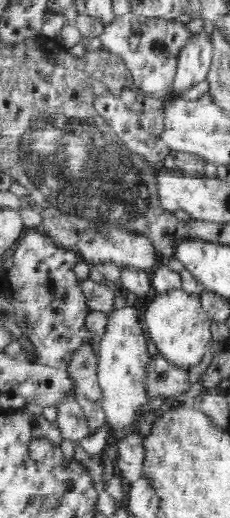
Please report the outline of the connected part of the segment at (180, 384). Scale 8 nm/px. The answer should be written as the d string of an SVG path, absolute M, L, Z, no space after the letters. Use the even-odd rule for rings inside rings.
M159 352L157 358L150 358L145 371L145 392L151 399L184 394L190 386L188 374L169 363L163 354Z

